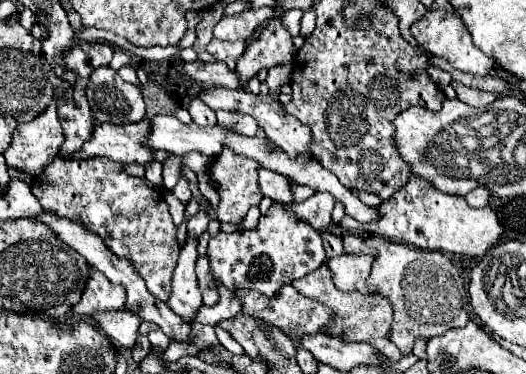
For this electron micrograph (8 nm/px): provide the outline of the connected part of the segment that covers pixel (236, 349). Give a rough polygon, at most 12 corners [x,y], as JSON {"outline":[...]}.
{"outline":[[218,325],[219,342],[231,353],[244,355],[243,348]]}

